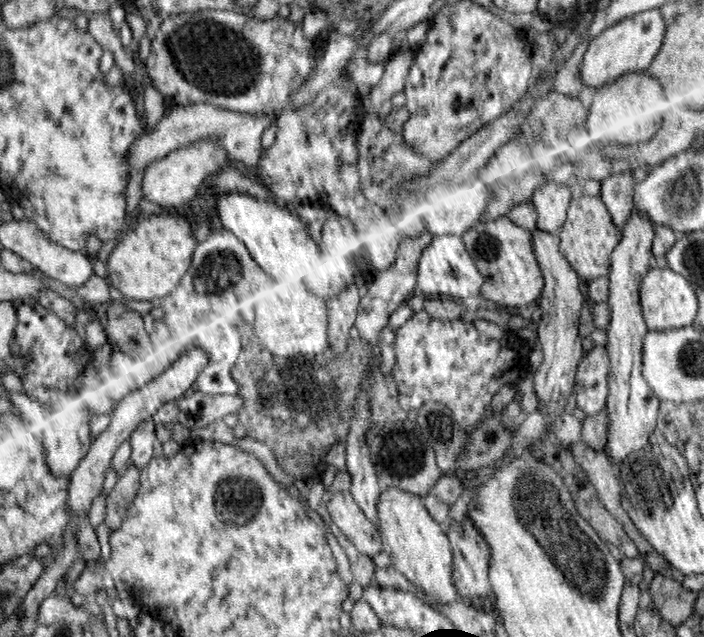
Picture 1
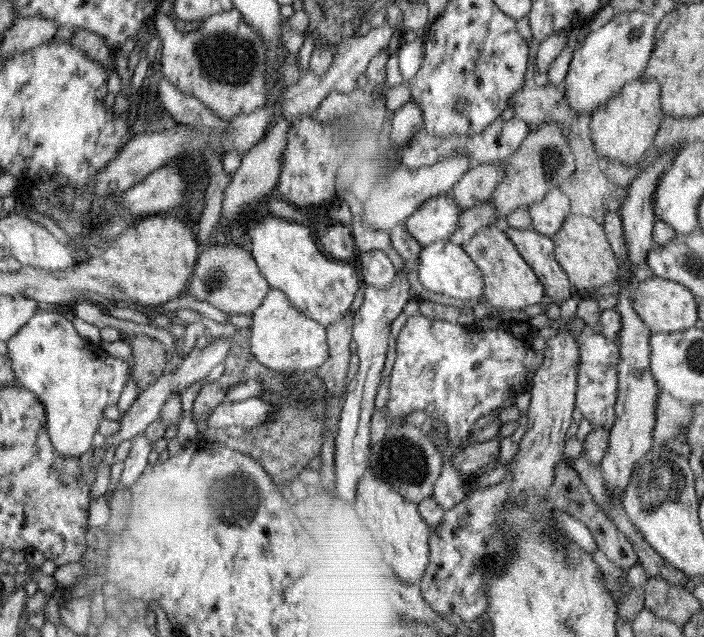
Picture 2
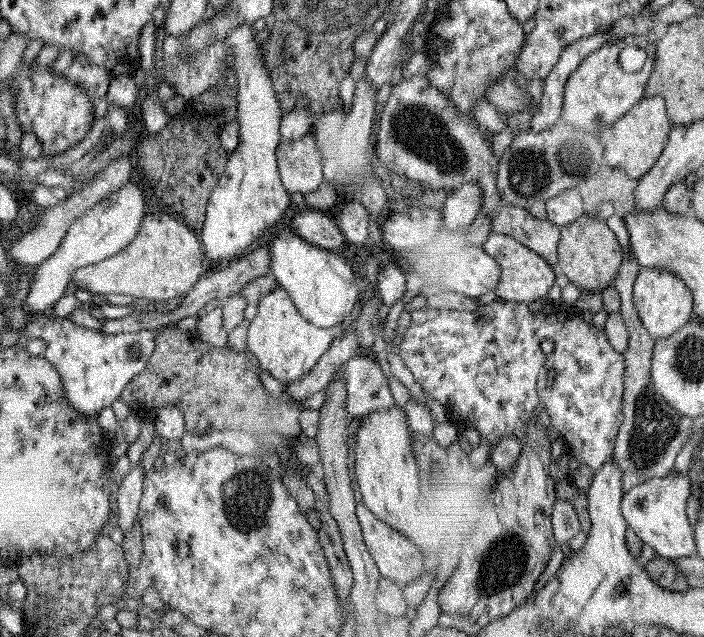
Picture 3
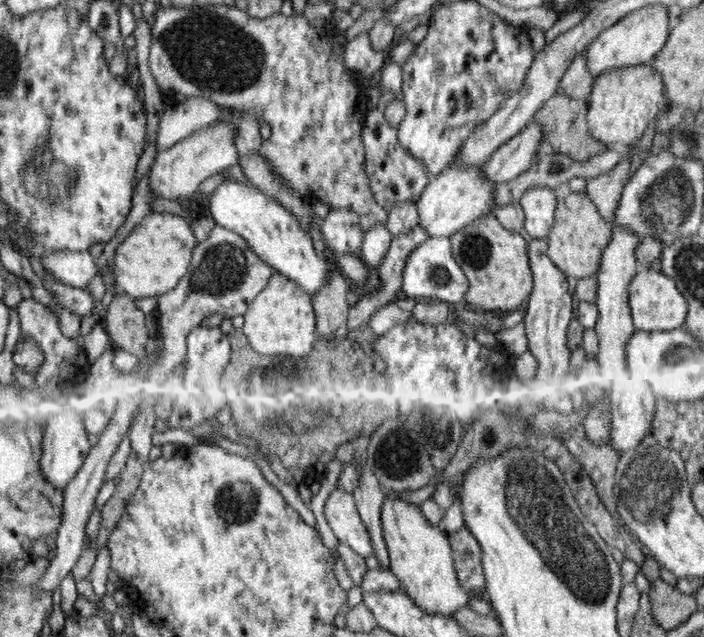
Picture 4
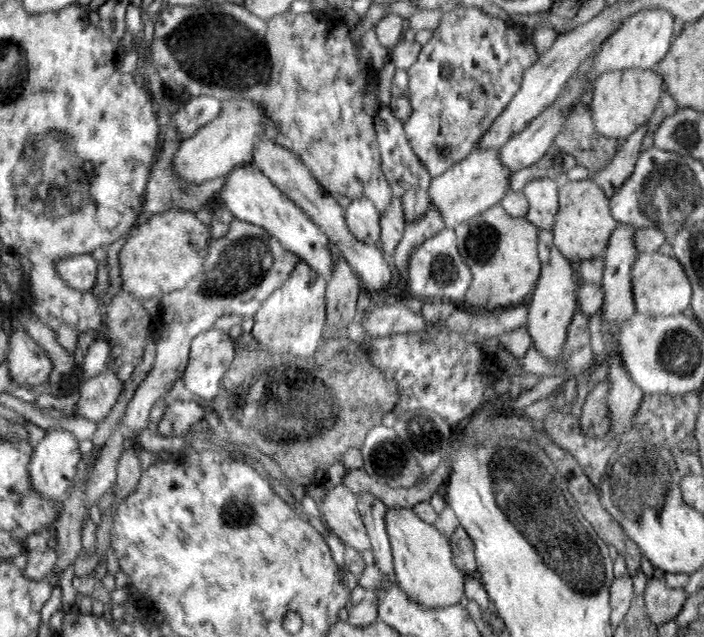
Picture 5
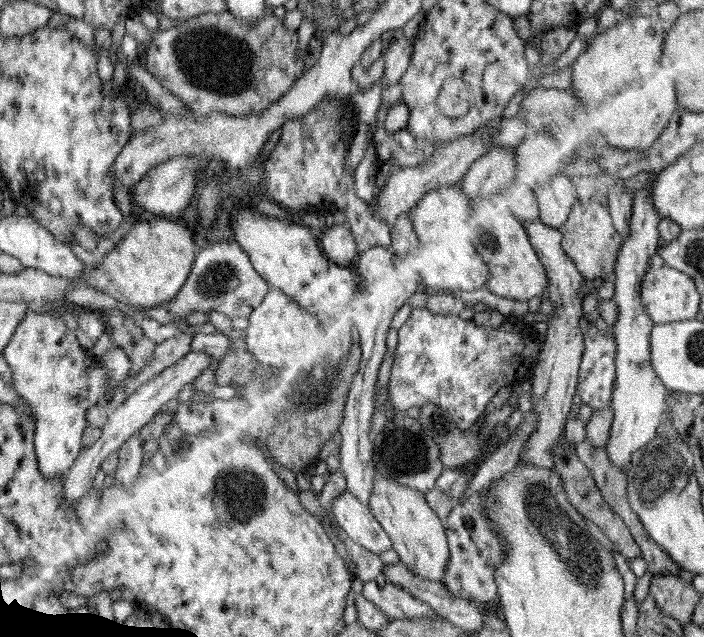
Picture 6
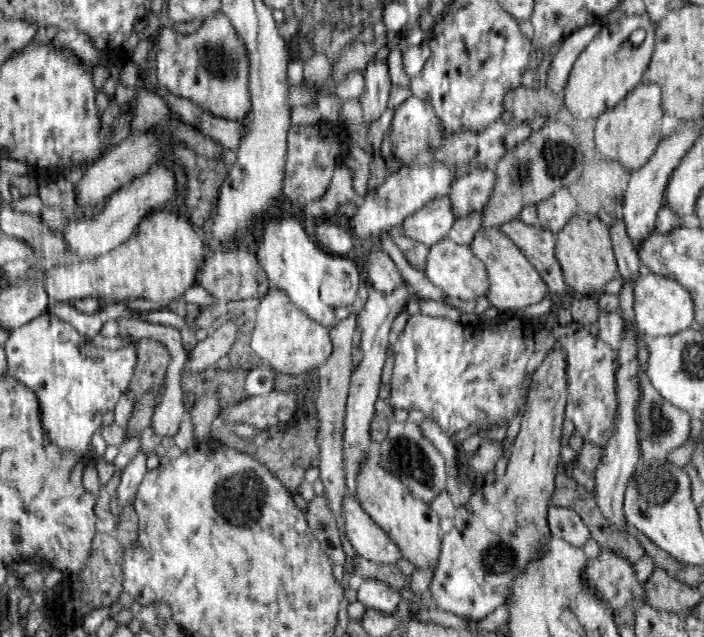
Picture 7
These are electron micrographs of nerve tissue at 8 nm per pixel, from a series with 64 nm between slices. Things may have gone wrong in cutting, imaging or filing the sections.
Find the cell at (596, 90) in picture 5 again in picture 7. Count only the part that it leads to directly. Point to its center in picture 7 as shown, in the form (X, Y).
(630, 134)

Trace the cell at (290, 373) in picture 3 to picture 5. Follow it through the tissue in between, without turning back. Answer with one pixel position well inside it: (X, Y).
(293, 320)

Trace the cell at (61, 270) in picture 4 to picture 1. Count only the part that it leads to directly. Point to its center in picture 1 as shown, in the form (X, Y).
(74, 269)

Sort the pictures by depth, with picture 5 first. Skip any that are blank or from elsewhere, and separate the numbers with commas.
5, 4, 1, 6, 2, 7, 3

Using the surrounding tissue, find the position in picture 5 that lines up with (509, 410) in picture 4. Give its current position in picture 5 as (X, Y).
(501, 418)

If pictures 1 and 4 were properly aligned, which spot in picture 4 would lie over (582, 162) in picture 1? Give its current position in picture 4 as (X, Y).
(572, 166)

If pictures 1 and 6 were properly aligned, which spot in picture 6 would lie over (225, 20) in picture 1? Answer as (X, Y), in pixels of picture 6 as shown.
(226, 20)

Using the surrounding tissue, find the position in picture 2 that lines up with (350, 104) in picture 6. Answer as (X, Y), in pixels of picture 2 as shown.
(359, 104)

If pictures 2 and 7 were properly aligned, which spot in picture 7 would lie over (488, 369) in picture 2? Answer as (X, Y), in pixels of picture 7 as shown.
(483, 370)

